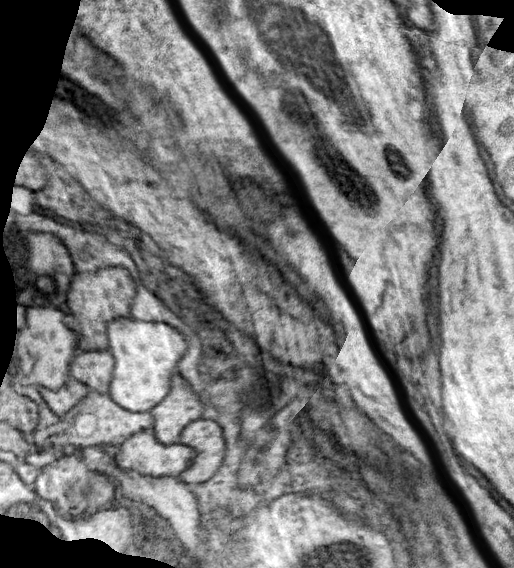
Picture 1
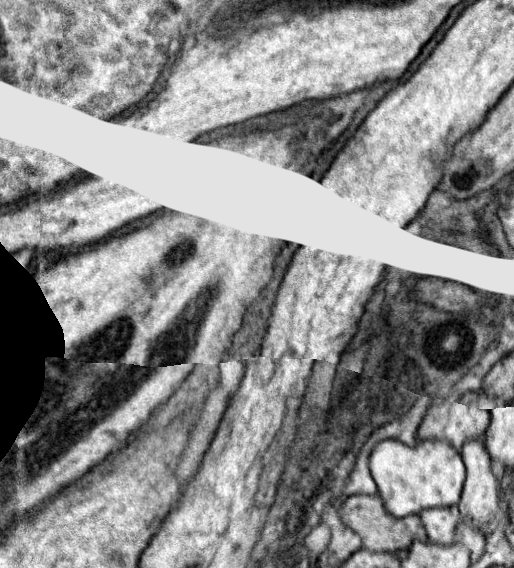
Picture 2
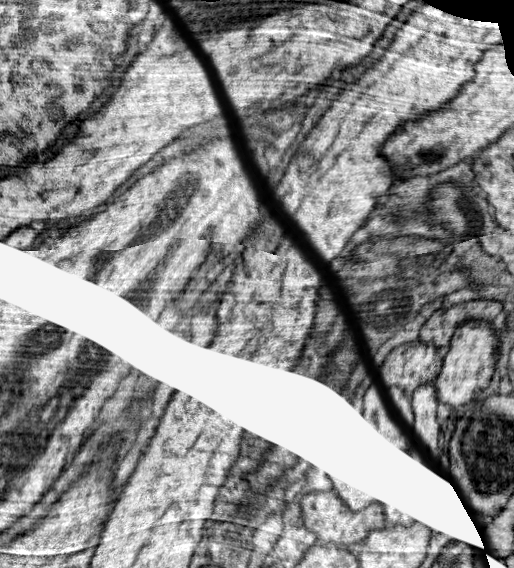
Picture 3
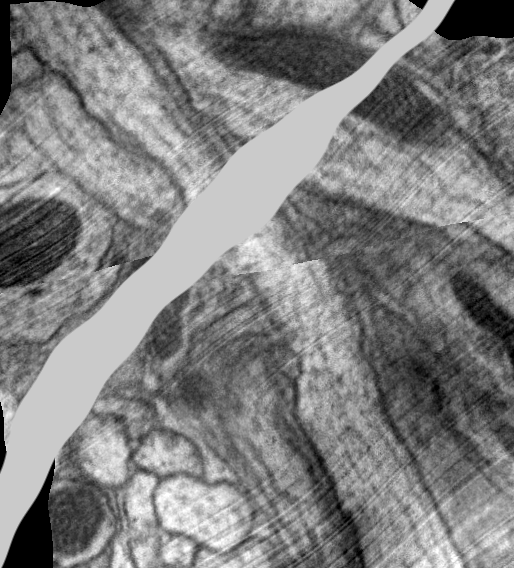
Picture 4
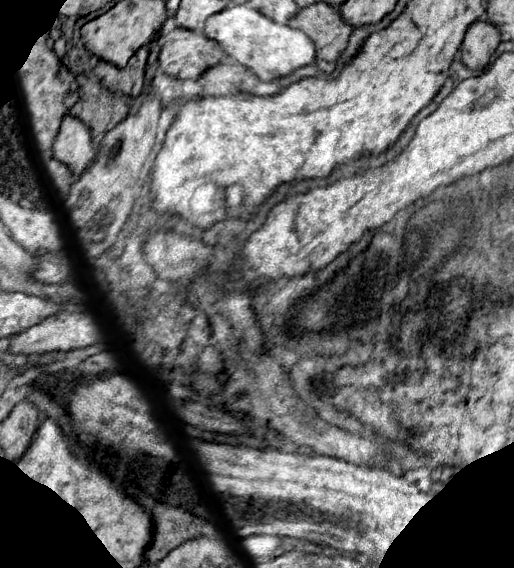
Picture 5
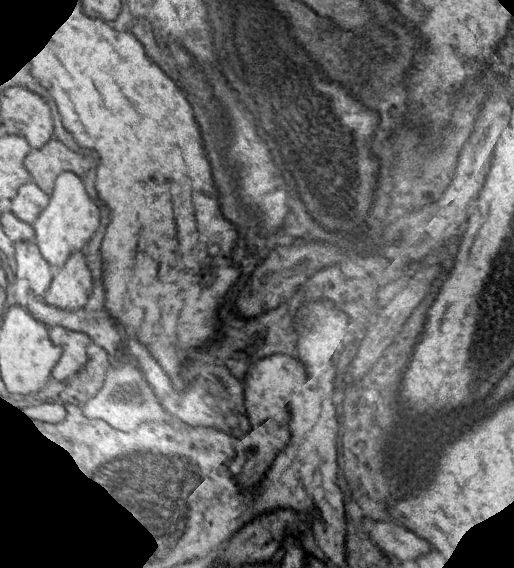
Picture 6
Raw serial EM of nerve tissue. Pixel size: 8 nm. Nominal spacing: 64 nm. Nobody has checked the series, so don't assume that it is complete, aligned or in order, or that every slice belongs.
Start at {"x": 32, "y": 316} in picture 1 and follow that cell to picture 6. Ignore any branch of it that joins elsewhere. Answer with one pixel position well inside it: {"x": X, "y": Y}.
{"x": 1, "y": 171}

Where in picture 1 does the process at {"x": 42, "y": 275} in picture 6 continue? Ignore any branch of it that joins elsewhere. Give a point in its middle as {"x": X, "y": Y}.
{"x": 109, "y": 423}

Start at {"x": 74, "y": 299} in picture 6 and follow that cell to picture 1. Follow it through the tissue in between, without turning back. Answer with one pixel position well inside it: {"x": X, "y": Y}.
{"x": 178, "y": 408}

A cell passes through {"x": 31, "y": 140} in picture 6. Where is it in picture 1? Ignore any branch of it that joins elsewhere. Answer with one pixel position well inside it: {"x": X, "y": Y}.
{"x": 31, "y": 267}

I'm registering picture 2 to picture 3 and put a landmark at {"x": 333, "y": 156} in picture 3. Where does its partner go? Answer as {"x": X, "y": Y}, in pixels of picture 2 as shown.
{"x": 382, "y": 151}

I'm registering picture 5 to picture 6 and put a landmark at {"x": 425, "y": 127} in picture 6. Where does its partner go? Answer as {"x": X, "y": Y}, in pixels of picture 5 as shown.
{"x": 384, "y": 387}

